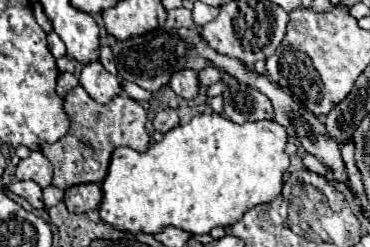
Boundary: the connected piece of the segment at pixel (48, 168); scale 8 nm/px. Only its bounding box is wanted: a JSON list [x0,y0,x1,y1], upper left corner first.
[17,151,53,187]

